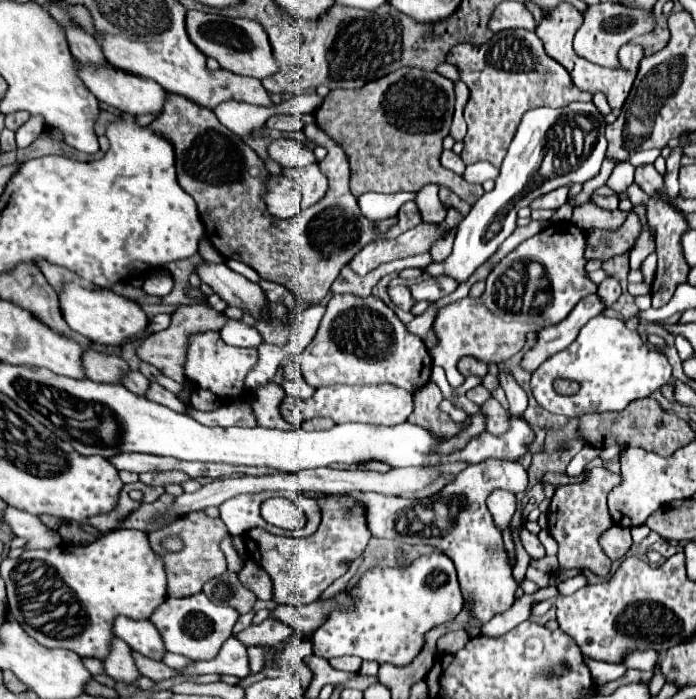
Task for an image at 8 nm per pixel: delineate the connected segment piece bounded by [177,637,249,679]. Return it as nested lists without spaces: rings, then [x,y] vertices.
[[[229,637],[219,649],[215,659],[209,661],[191,661],[187,667],[177,669],[177,675],[201,675],[201,673],[229,673],[239,679],[249,675],[247,647],[239,645],[235,637]]]

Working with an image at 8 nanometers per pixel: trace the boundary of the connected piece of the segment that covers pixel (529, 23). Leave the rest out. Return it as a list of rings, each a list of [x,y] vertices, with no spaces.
[[[503,1],[501,5],[495,7],[491,19],[489,19],[489,29],[493,33],[503,31],[503,29],[529,29],[535,31],[537,23],[533,19],[533,15],[527,11],[527,7],[523,3],[517,1]]]

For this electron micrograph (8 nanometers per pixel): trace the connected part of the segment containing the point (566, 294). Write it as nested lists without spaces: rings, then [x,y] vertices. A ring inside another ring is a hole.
[[[555,223],[523,241],[511,251],[487,277],[487,289],[481,297],[463,297],[437,311],[433,331],[437,343],[429,349],[433,365],[441,365],[453,389],[461,387],[455,363],[463,355],[473,355],[485,363],[503,363],[525,345],[529,331],[541,331],[547,325],[561,323],[579,299],[595,293],[597,285],[585,277],[585,231],[571,223]],[[573,237],[579,241],[575,243]]]

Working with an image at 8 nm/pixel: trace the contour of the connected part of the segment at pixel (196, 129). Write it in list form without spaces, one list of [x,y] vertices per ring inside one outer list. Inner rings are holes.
[[[167,93],[167,99],[165,99],[165,109],[163,109],[163,113],[161,113],[161,117],[159,119],[155,119],[155,123],[153,123],[153,131],[157,131],[157,133],[161,133],[161,135],[165,135],[171,143],[173,143],[173,147],[175,147],[175,155],[177,155],[177,177],[179,177],[179,185],[195,199],[195,203],[197,203],[197,209],[199,209],[199,215],[201,215],[201,221],[203,221],[203,225],[205,225],[205,237],[209,237],[209,241],[211,241],[211,245],[225,257],[225,259],[237,259],[237,261],[243,261],[243,263],[247,263],[249,267],[253,267],[257,273],[259,273],[259,277],[261,279],[267,279],[267,281],[275,281],[275,283],[279,283],[279,285],[283,285],[283,287],[287,287],[295,297],[297,297],[297,301],[299,303],[307,303],[307,305],[315,305],[315,303],[319,303],[325,295],[327,295],[327,291],[329,291],[329,287],[331,287],[331,283],[337,279],[337,275],[339,275],[339,271],[345,267],[345,265],[349,265],[349,261],[367,245],[367,243],[371,243],[371,241],[375,241],[375,239],[395,239],[395,237],[399,237],[401,233],[405,233],[405,231],[409,231],[409,229],[413,229],[413,227],[417,227],[419,223],[421,223],[421,213],[419,213],[419,207],[417,207],[417,203],[415,201],[409,201],[409,203],[405,203],[401,209],[399,209],[399,213],[397,213],[397,223],[393,225],[393,227],[389,227],[389,231],[387,233],[383,233],[383,235],[377,235],[375,233],[375,223],[373,221],[369,221],[367,217],[359,217],[359,207],[355,205],[355,197],[351,195],[351,191],[349,191],[349,163],[347,163],[347,155],[345,155],[345,151],[327,135],[327,133],[323,133],[323,131],[319,131],[317,129],[317,125],[315,123],[309,123],[307,127],[305,127],[305,135],[307,135],[307,139],[309,141],[313,141],[315,145],[321,145],[321,147],[325,147],[329,153],[327,153],[327,157],[325,157],[325,161],[321,161],[319,163],[319,167],[323,169],[323,173],[327,175],[327,179],[329,179],[329,189],[327,189],[327,193],[325,193],[325,197],[323,197],[323,201],[319,201],[319,203],[315,203],[313,207],[309,207],[309,209],[305,209],[305,213],[303,213],[303,219],[301,221],[287,221],[287,223],[283,223],[283,221],[277,221],[275,217],[271,217],[269,213],[267,213],[267,209],[265,209],[265,205],[263,205],[263,175],[265,175],[265,165],[263,165],[263,161],[257,157],[257,153],[251,149],[251,147],[247,147],[243,141],[241,141],[241,137],[239,135],[235,135],[235,133],[231,133],[227,127],[223,127],[223,125],[219,125],[219,119],[215,117],[215,113],[211,111],[211,109],[205,109],[205,107],[201,107],[201,105],[197,105],[195,101],[191,101],[191,99],[187,99],[187,97],[181,97],[181,95],[175,95],[175,93]],[[253,167],[259,167],[259,169],[263,169],[263,175],[261,177],[251,177],[251,169]]]

